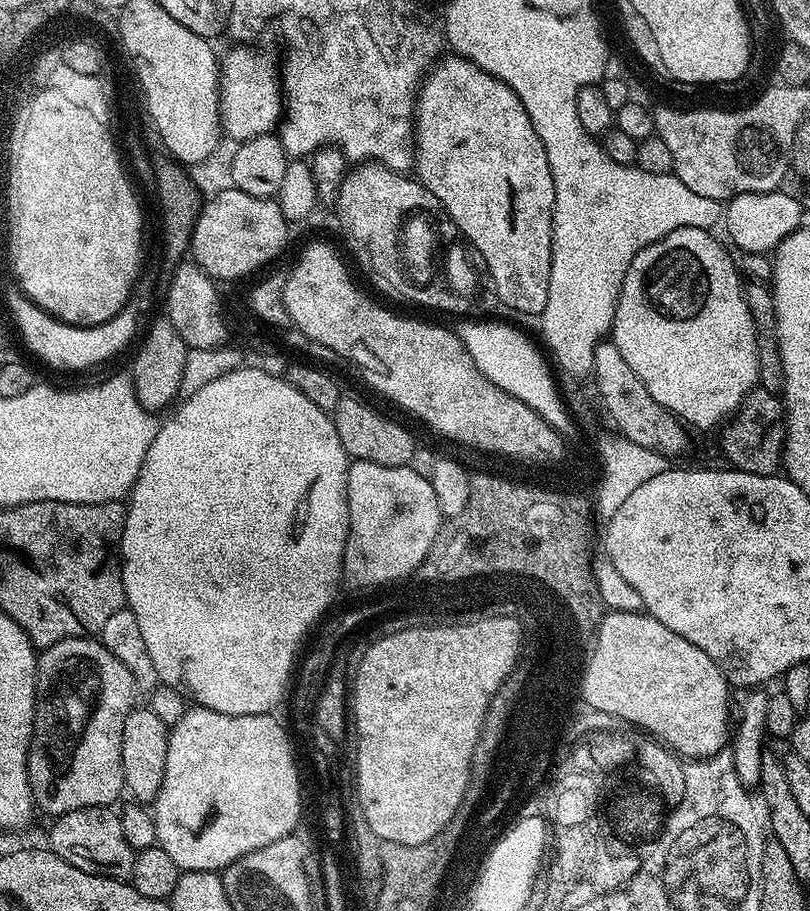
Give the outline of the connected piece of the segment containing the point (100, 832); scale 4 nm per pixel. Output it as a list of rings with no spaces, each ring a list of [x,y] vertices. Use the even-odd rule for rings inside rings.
[[[111,807],[79,808],[55,817],[51,821],[52,833],[48,836],[49,842],[47,841],[51,852],[70,862],[70,866],[78,866],[78,870],[109,876],[112,880],[127,881],[132,874],[136,852],[130,842],[126,842],[126,834],[122,834],[119,815],[112,811]]]

